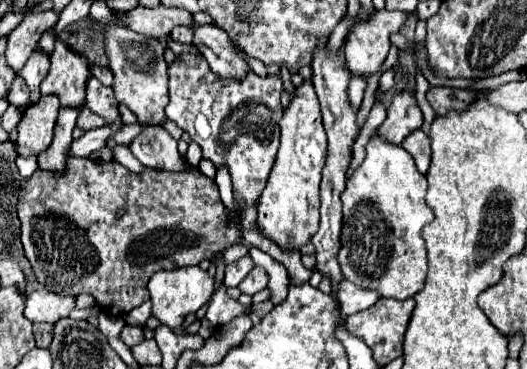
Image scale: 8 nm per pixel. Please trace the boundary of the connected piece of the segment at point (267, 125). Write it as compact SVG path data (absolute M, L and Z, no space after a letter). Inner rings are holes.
M183 55L169 67L169 105L165 109L165 115L175 121L183 131L191 135L193 141L197 141L203 149L203 157L211 159L215 167L227 165L231 179L233 179L233 191L235 201L241 207L241 227L243 227L243 239L251 243L253 247L269 253L273 259L283 263L289 271L291 283L303 283L309 281L311 271L303 267L301 253L285 251L273 241L265 239L257 231L257 211L255 201L259 199L261 191L265 189L269 171L273 167L277 147L279 147L279 121L283 115L281 109L281 97L283 83L279 77L259 77L255 73L249 73L247 79L233 81L233 79L221 79L217 77L207 61L203 57L195 55ZM203 113L211 125L211 135L207 139L201 139L195 131L195 117Z

